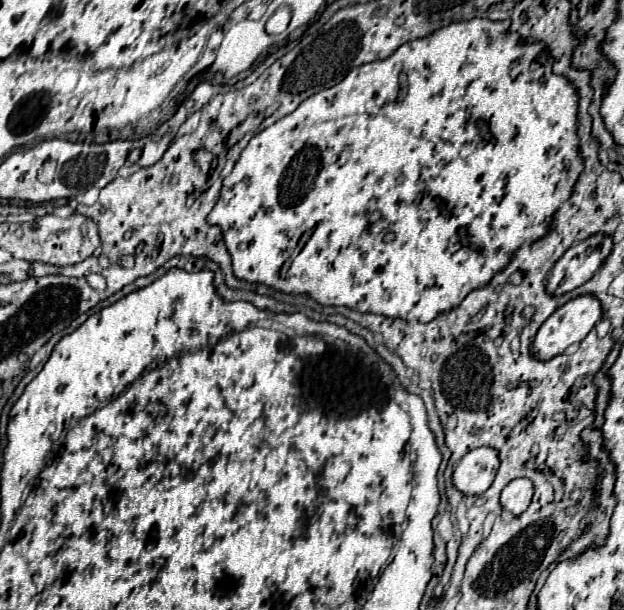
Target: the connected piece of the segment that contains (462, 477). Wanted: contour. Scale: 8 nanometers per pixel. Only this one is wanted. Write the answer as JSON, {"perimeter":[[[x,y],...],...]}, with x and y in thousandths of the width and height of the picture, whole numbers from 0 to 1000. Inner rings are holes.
{"perimeter":[[[756,736],[750,746],[744,746],[744,752],[734,756],[728,769],[728,798],[744,811],[772,811],[788,795],[798,762],[801,752],[795,746],[795,736]]]}

